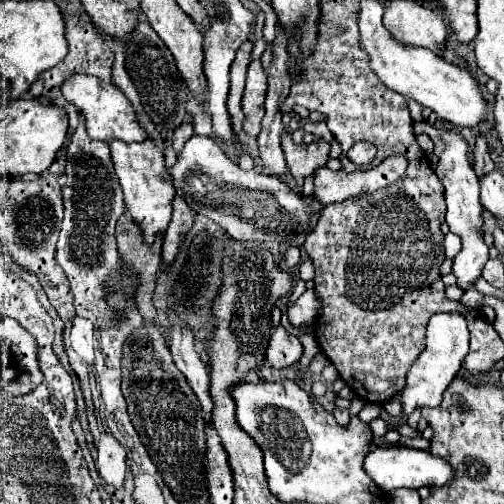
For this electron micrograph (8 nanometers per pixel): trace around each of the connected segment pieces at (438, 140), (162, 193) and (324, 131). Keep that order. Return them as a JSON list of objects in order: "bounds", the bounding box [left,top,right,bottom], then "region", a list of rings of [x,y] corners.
[{"bounds":[413,123,488,308],"region":[[[429,123],[413,124],[414,133],[426,133],[434,142],[434,154],[438,156],[438,166],[436,166],[436,176],[440,178],[444,186],[444,198],[446,198],[446,222],[454,234],[462,238],[462,250],[454,258],[454,274],[458,278],[458,286],[464,290],[464,296],[460,302],[468,308],[480,308],[482,306],[482,294],[474,288],[476,278],[482,274],[482,268],[488,260],[488,248],[482,240],[482,204],[478,200],[478,176],[472,168],[472,162],[468,158],[468,142],[458,130],[452,128],[434,128]]]},{"bounds":[110,138,176,244],"region":[[[146,138],[146,142],[138,142],[138,144],[110,140],[110,150],[112,150],[112,162],[114,162],[116,176],[124,190],[124,202],[128,206],[128,214],[140,224],[140,228],[144,232],[144,240],[148,244],[152,244],[156,232],[166,230],[166,226],[170,222],[172,200],[176,194],[170,178],[166,176],[168,172],[164,166],[164,154],[152,138]]]},{"bounds":[304,120,332,140],"region":[[[324,120],[308,122],[308,124],[304,126],[304,130],[306,130],[306,132],[312,132],[314,136],[320,136],[320,138],[324,138],[324,140],[330,140],[330,138],[332,138],[332,134],[330,134],[330,130],[326,128],[326,122],[324,122]]]}]

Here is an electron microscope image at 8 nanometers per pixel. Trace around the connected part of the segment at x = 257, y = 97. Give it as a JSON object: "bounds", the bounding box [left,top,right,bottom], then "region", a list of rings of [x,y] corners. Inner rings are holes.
{"bounds":[242,60,268,138],"region":[[[252,60],[248,66],[246,88],[242,96],[242,112],[244,112],[244,132],[252,138],[260,134],[260,122],[264,116],[264,98],[268,88],[268,76],[262,70],[260,60]]]}

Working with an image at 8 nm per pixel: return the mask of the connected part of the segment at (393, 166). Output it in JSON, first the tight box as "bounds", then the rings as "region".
{"bounds":[314,154,408,204],"region":[[[402,154],[388,156],[378,166],[368,170],[346,172],[344,168],[330,170],[328,166],[322,166],[314,174],[314,196],[322,204],[332,204],[358,194],[372,194],[400,180],[406,174],[406,168],[408,160]]]}

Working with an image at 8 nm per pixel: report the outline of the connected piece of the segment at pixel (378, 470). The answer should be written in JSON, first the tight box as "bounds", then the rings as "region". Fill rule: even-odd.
{"bounds":[364,446,452,490],"region":[[[380,446],[372,450],[364,458],[364,470],[374,480],[374,484],[384,490],[396,490],[396,488],[420,488],[420,486],[444,486],[452,478],[452,468],[446,460],[432,456],[426,450],[414,450],[404,446]],[[380,482],[388,482],[388,486],[382,486]]]}

